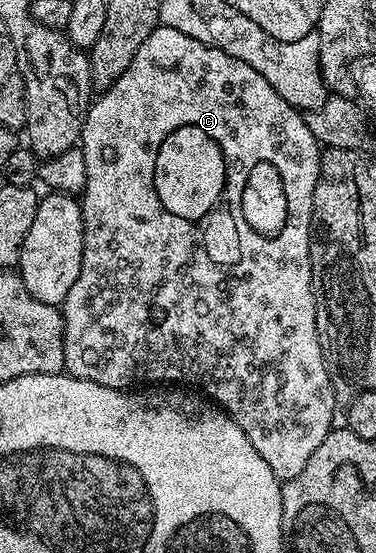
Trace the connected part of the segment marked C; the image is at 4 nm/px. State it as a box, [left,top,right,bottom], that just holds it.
[60,24,336,483]

